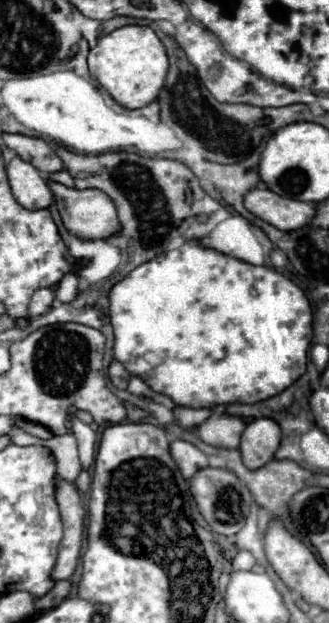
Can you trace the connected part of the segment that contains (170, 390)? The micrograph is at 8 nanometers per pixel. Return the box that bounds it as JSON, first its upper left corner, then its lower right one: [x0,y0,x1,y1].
[110,241,312,409]

